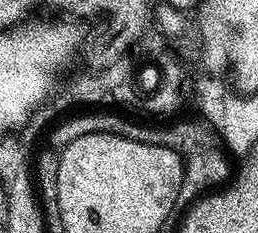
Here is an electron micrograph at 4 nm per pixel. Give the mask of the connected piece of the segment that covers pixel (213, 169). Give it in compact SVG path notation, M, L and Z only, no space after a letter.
M116 116L112 120L110 128L111 131L126 135L131 140L142 140L147 144L172 148L184 161L184 171L190 188L192 184L196 194L204 194L209 190L219 189L229 179L228 158L230 159L230 156L215 129L208 123L196 120L180 120L177 124L170 125L169 128L151 128L148 124L135 124L132 120L123 120L122 117Z

